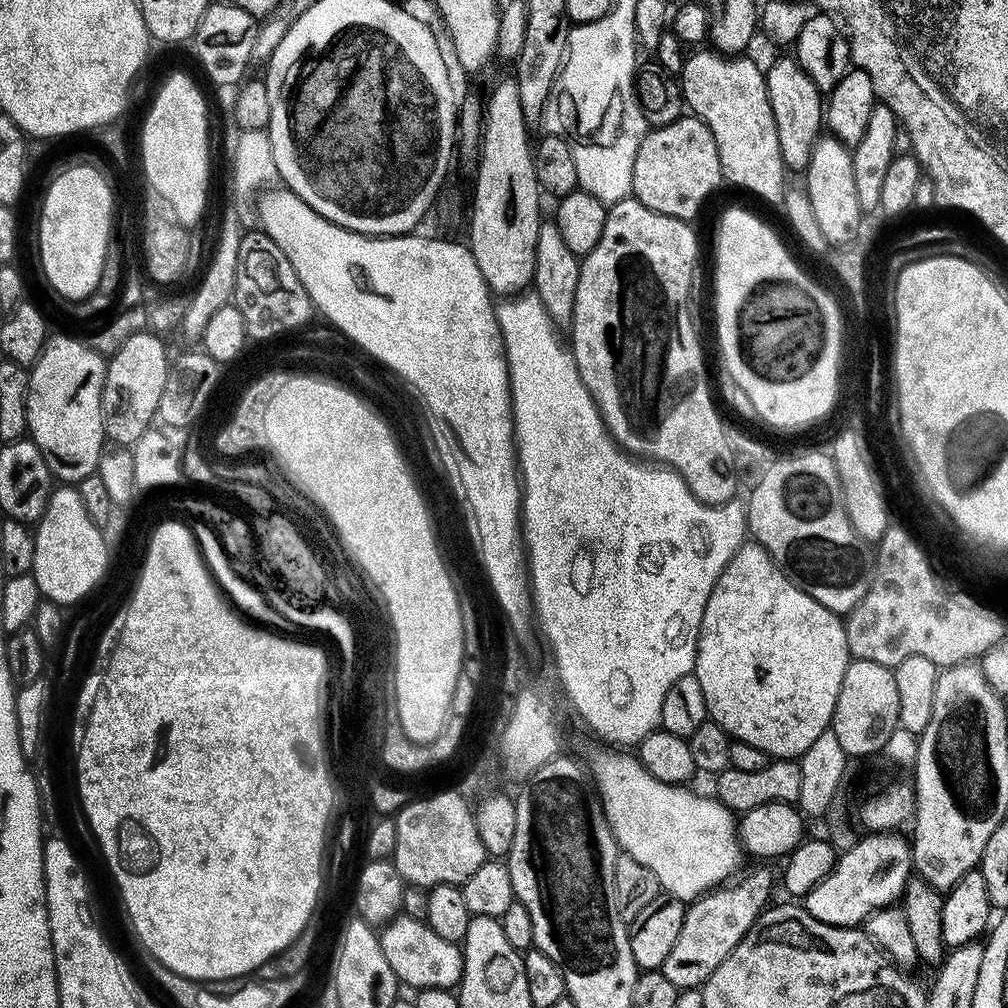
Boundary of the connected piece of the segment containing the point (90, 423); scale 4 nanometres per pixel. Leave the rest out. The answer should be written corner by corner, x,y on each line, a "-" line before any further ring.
52,334
29,371
27,435
42,450
57,481
78,482
100,467
100,455
106,450
102,418
105,367
105,357
96,353
91,343

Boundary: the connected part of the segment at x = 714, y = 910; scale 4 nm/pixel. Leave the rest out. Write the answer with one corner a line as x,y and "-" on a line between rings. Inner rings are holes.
760,866
749,876
741,875
723,886
717,886
710,892
705,892
696,900
691,901
684,909
684,921
682,931
678,933
678,939
674,941
674,947
670,955
666,957
663,972
674,986
680,989
700,988
718,966
742,942
742,938
754,926
761,912
769,907
768,895
772,892
771,867
-
741,879
741,880
740,880

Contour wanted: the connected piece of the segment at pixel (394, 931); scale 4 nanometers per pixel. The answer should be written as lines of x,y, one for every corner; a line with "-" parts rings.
398,914
378,932
382,954
386,954
386,962
390,962
390,970
394,970
397,981
411,990
422,988
455,989
464,976
464,954
460,944
446,942
446,938
438,938
434,930
430,930
427,922
415,920
409,916

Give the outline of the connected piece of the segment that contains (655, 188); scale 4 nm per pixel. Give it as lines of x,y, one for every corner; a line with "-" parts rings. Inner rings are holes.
685,114
661,128
645,131
634,158
631,195
642,206
670,218
695,221
708,195
722,184
714,134
697,116

